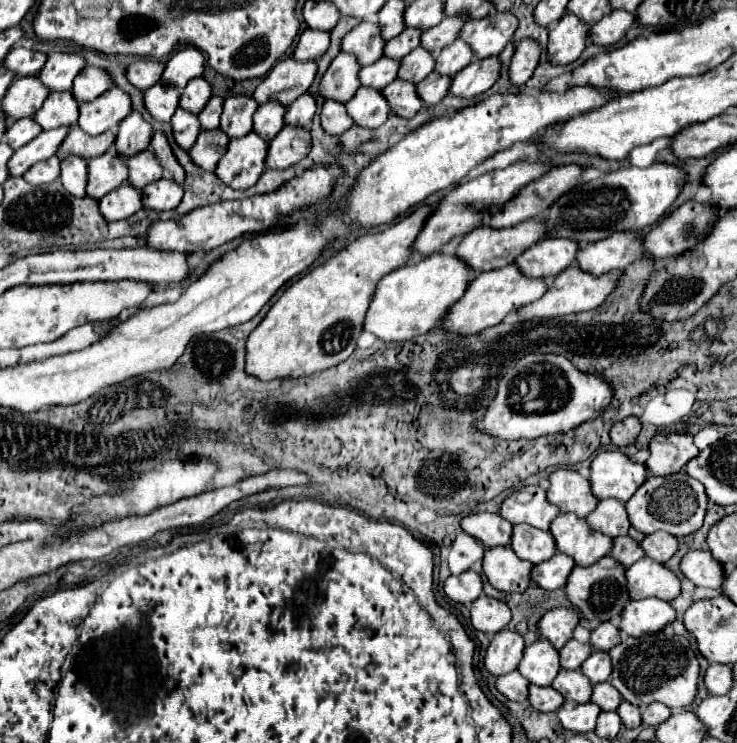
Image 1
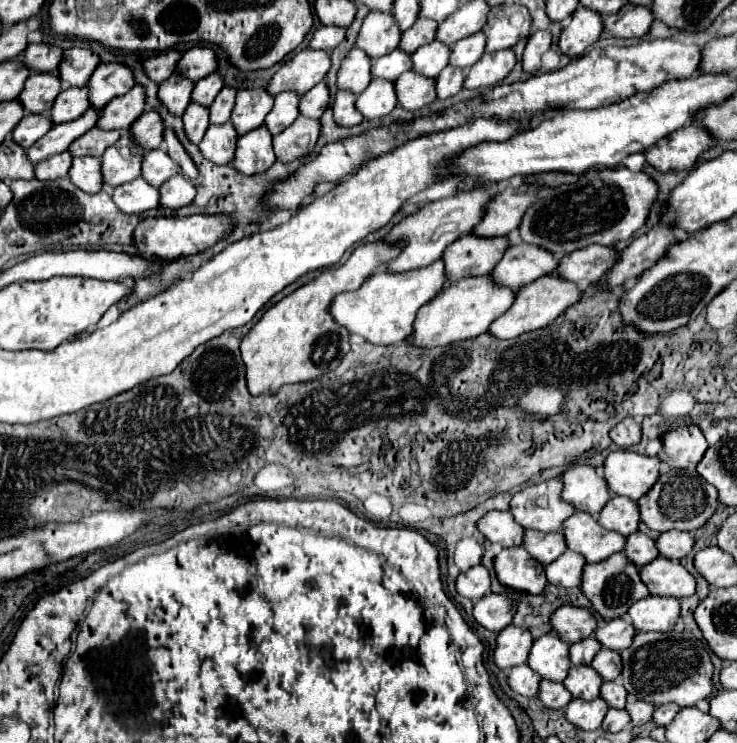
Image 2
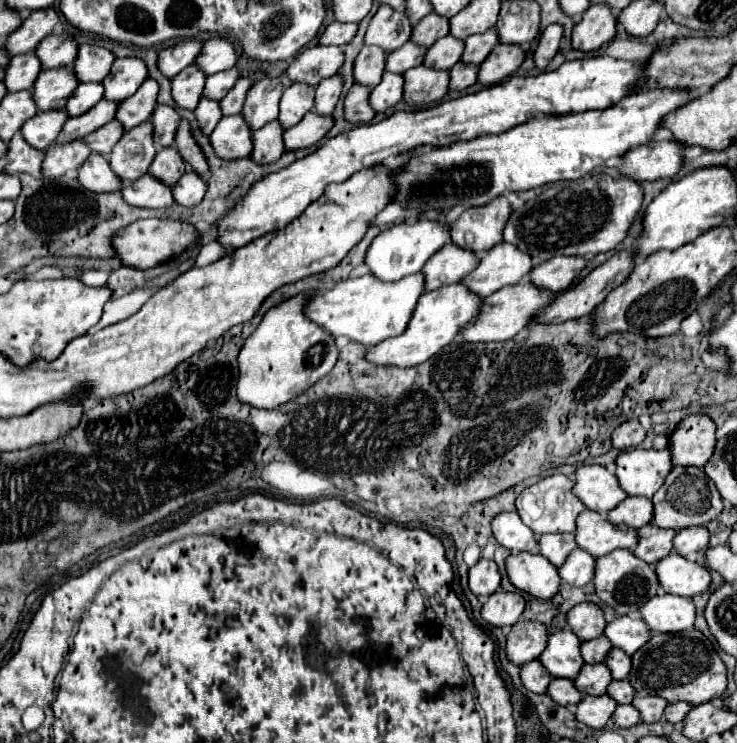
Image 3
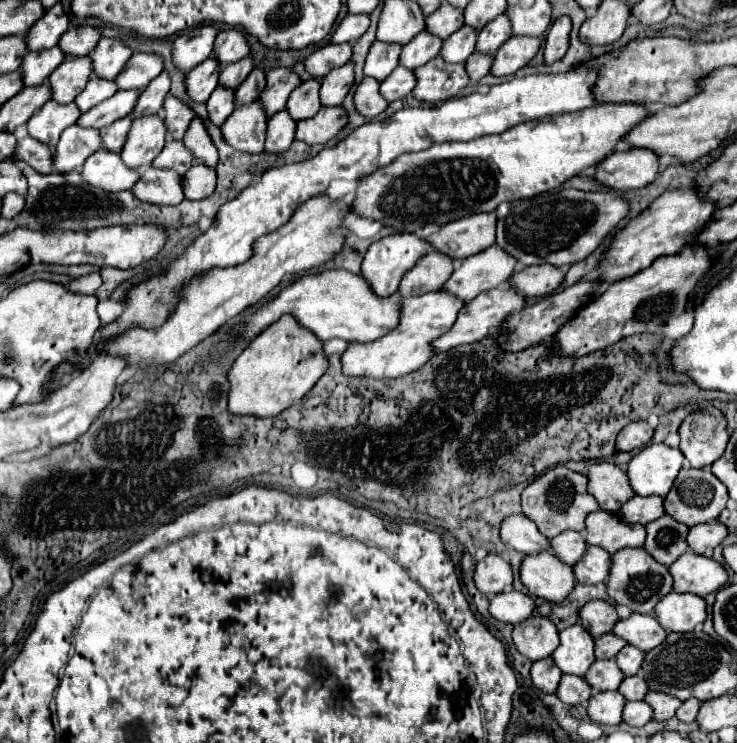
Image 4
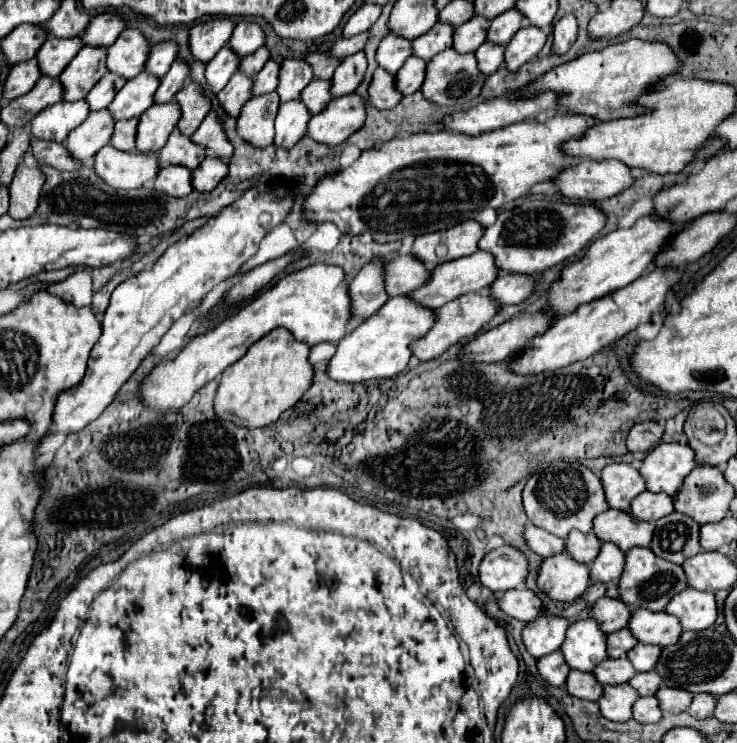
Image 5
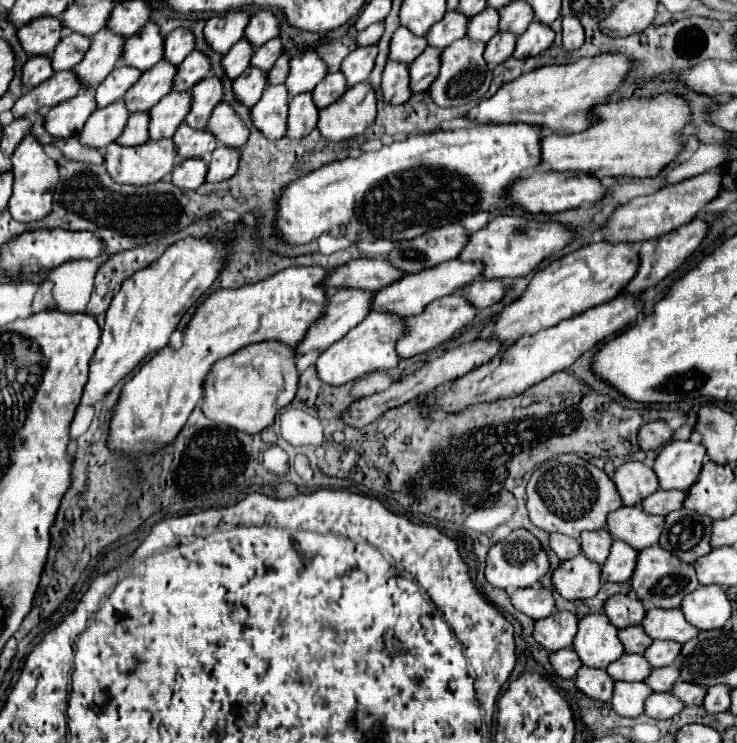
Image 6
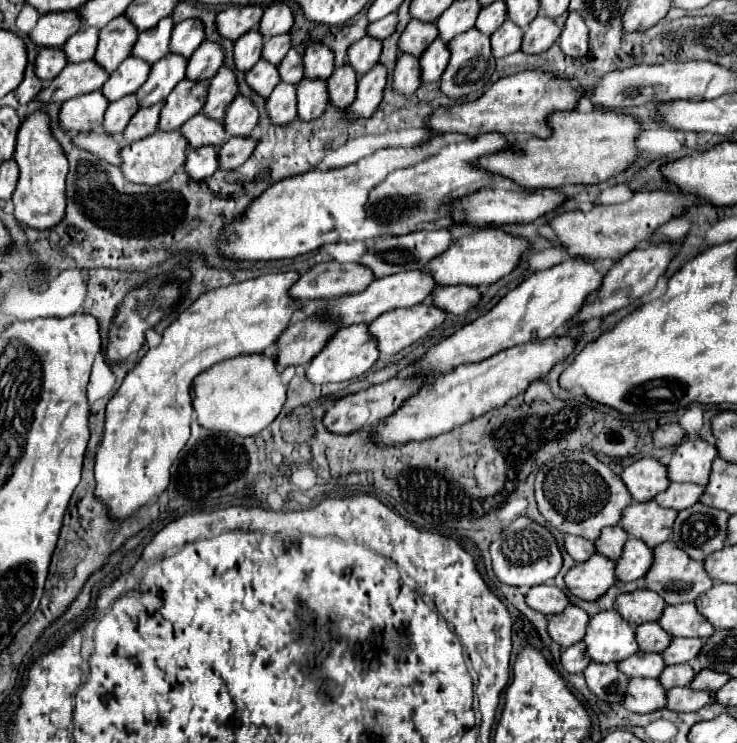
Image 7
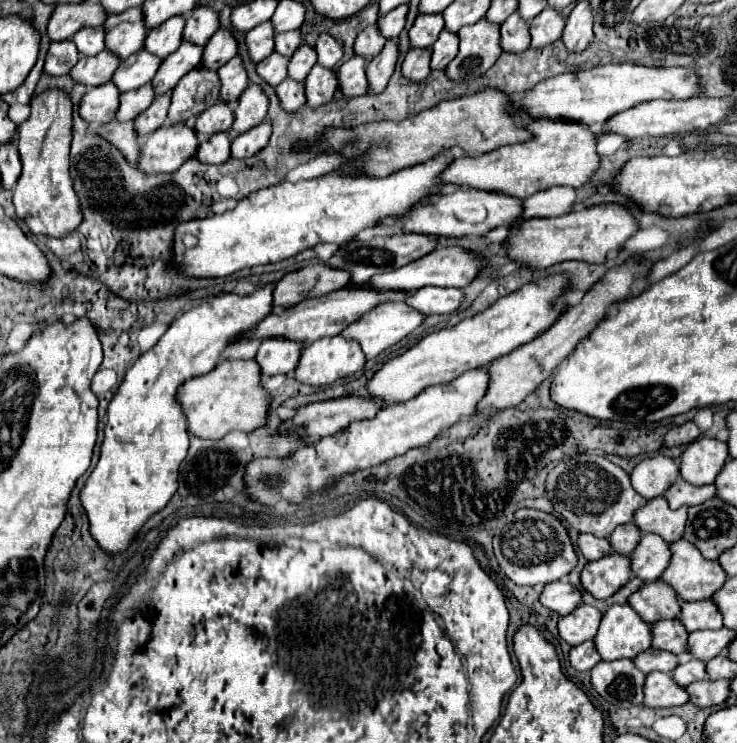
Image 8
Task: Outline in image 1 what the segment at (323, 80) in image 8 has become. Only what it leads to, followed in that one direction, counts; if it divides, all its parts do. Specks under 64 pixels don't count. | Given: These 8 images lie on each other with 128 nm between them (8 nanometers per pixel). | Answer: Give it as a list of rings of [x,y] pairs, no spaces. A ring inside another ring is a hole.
[[[254,132],[248,136],[230,140],[224,156],[216,166],[216,176],[234,190],[246,190],[264,172],[266,140],[260,140]]]

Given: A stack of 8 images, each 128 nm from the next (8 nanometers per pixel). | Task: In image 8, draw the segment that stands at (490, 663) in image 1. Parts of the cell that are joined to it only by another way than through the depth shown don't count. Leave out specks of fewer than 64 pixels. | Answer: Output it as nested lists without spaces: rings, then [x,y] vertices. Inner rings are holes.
[[[580,604],[580,608],[574,608],[570,614],[558,620],[558,634],[570,646],[582,644],[584,640],[592,640],[592,636],[596,636],[600,616],[602,614],[596,608]]]

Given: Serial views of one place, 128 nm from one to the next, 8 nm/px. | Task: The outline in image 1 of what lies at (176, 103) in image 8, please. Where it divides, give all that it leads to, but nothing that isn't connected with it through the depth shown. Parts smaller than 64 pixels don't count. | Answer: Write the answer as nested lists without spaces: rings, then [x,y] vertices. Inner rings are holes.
[[[110,148],[104,156],[88,160],[88,186],[86,196],[100,200],[120,184],[124,184],[124,176],[128,170],[124,168],[124,160],[116,156],[116,150]]]

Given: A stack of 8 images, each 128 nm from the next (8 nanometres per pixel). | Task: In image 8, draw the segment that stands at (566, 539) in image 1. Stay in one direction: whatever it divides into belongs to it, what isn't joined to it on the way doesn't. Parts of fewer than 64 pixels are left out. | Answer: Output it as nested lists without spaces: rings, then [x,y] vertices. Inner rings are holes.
[[[662,496],[648,500],[648,504],[634,512],[634,524],[638,526],[638,530],[658,534],[664,542],[674,542],[682,538],[686,518],[688,508],[672,510]]]

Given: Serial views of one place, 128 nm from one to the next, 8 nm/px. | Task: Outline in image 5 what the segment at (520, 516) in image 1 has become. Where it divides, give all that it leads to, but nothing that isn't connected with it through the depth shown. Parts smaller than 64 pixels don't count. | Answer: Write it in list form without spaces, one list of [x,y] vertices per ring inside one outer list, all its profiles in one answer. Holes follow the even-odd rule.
[[[574,460],[552,462],[536,470],[524,486],[522,500],[528,520],[558,538],[566,538],[574,528],[580,532],[590,532],[594,516],[608,510],[608,504],[604,504],[604,490],[600,488],[600,478]]]

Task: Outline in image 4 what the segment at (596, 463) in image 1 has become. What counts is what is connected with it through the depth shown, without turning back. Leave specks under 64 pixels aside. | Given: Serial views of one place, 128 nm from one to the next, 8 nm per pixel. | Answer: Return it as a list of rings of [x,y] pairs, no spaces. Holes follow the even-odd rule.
[[[666,444],[644,446],[628,462],[626,474],[630,488],[638,496],[666,496],[682,468],[682,460],[684,456],[678,448],[670,448]]]

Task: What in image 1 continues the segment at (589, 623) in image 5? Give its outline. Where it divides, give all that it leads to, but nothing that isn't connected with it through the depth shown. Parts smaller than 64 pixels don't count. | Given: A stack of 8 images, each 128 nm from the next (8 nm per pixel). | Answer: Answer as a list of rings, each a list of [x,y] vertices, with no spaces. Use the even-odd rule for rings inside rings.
[[[538,638],[524,648],[524,656],[516,668],[530,684],[550,686],[556,672],[560,672],[560,654],[548,640]]]

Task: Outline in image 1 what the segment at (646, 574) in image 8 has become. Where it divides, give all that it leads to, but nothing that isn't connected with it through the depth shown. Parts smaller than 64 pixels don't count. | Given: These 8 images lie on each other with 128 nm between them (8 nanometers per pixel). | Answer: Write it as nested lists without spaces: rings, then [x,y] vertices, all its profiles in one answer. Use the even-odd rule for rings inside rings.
[[[558,552],[550,560],[536,564],[530,572],[530,580],[532,580],[532,584],[536,584],[544,590],[558,590],[558,588],[564,588],[572,566],[576,566],[576,564],[572,564],[572,558]]]

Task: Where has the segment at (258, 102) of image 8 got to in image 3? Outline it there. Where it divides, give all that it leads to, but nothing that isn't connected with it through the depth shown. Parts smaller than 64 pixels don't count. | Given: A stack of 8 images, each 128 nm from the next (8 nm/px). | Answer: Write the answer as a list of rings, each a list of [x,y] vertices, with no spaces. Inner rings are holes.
[[[180,120],[180,122],[178,122],[176,136],[174,136],[174,146],[178,148],[182,160],[184,160],[186,164],[190,164],[192,170],[194,170],[198,176],[202,176],[204,180],[210,178],[210,168],[208,168],[208,164],[206,164],[206,160],[204,160],[202,150],[198,148],[198,144],[196,144],[194,138],[192,138],[190,126],[188,126],[186,120]]]

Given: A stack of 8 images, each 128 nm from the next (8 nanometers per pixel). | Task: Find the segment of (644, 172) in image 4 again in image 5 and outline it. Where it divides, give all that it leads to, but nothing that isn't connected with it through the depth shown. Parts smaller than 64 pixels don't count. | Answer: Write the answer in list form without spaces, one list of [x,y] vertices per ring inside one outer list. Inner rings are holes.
[[[578,160],[556,180],[558,192],[578,202],[598,202],[634,184],[630,166],[620,160]]]

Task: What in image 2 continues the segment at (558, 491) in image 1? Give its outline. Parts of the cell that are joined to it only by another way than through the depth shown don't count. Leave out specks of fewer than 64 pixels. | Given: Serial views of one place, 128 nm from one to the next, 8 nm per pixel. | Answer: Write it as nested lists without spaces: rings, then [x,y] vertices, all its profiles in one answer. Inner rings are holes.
[[[584,464],[570,466],[562,474],[562,484],[564,484],[560,494],[562,500],[572,504],[576,510],[588,512],[594,518],[610,498],[604,478],[596,474],[592,466],[584,466]]]

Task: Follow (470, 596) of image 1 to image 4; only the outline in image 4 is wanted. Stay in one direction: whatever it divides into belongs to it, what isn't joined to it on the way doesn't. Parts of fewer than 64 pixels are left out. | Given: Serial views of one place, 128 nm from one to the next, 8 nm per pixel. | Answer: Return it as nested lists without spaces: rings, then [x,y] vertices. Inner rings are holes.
[[[488,554],[484,560],[476,564],[474,570],[474,586],[492,598],[502,590],[512,586],[512,568],[500,554]]]

